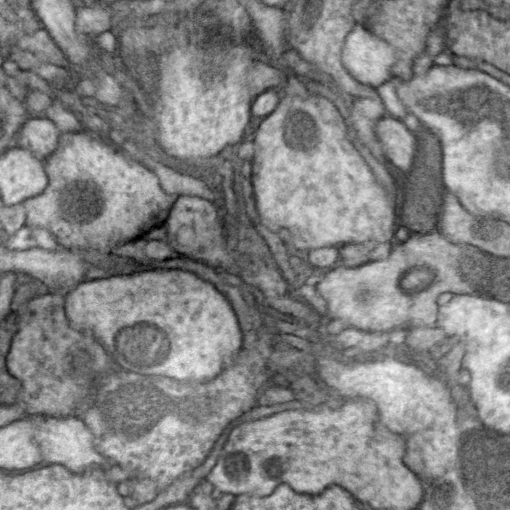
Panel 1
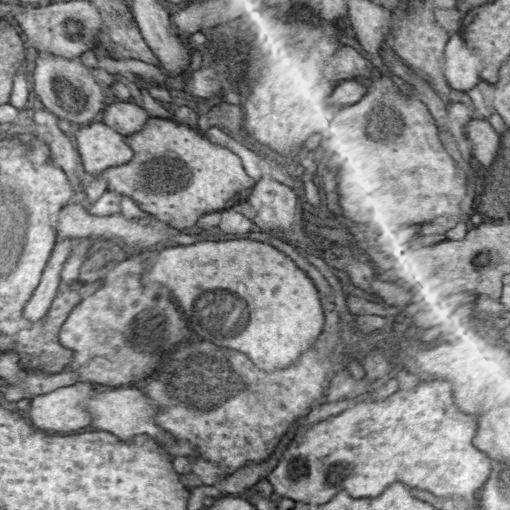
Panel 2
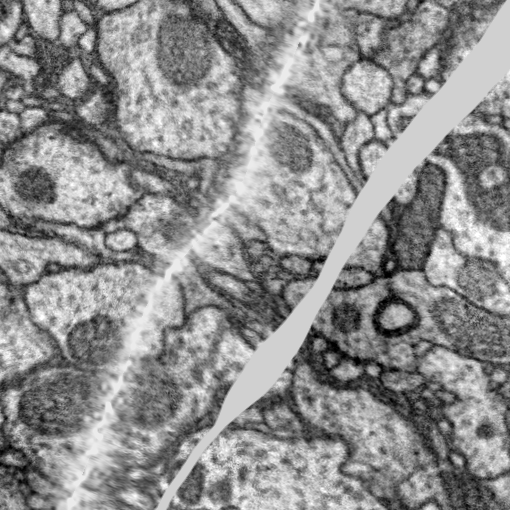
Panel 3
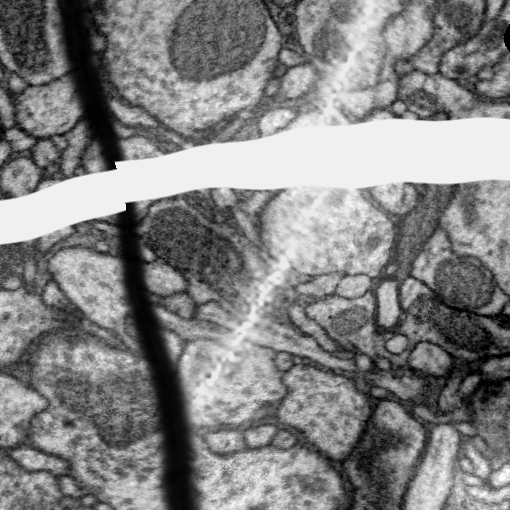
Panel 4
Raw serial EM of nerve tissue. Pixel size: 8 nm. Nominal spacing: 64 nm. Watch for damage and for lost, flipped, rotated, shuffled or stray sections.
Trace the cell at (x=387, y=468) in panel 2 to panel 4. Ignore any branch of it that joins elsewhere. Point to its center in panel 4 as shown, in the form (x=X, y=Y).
(x=217, y=493)

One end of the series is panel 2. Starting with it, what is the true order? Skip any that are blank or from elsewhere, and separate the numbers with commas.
2, 1, 3, 4

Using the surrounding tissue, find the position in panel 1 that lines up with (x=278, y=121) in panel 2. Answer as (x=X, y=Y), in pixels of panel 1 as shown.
(x=193, y=135)

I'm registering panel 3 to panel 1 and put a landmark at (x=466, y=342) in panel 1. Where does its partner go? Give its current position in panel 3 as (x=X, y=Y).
(x=441, y=392)

